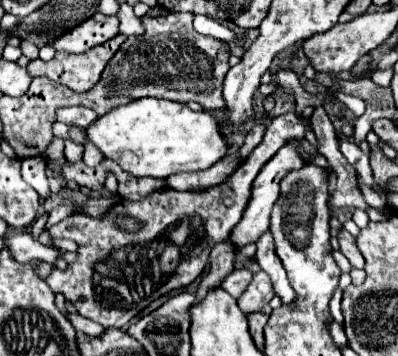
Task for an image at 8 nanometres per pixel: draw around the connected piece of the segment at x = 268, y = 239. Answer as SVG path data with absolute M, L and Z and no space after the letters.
M266 230L266 232L258 238L256 246L258 246L258 250L256 250L254 260L256 260L258 266L270 276L270 280L272 280L272 284L274 284L274 290L276 290L276 294L282 298L282 302L284 302L284 304L292 304L292 300L296 300L296 294L292 292L292 286L288 284L284 266L280 264L280 258L276 256L272 232Z

